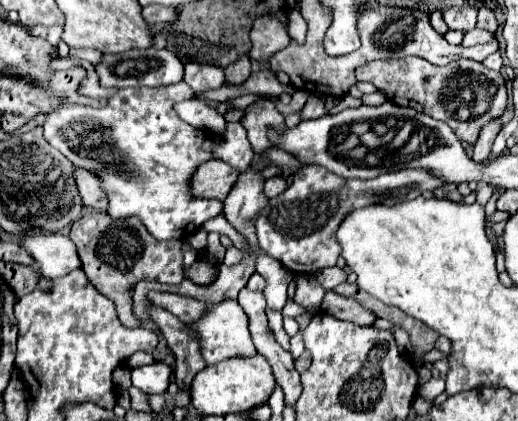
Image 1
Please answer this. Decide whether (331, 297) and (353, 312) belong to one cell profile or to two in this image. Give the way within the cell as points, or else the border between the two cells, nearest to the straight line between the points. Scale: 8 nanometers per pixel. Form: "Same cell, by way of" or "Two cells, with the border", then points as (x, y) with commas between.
Same cell, by way of (341, 303)

